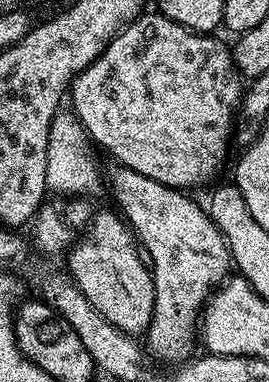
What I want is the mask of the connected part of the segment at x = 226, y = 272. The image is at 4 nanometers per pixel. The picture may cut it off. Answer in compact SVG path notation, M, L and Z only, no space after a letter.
M118 165L116 169L117 171L110 178L108 175L107 190L109 186L114 200L121 205L120 213L131 227L136 241L143 247L144 253L151 263L153 287L155 288L155 308L147 331L148 353L152 357L154 354L155 357L162 358L165 362L173 362L172 364L188 362L195 354L193 345L198 345L199 342L199 319L209 300L210 293L230 277L229 244L222 236L221 229L209 219L202 203L200 206L199 203L192 202L185 195L188 193L184 189L176 190L170 186L164 186L159 184L159 180L151 180L151 176L141 176L139 172L123 165Z

